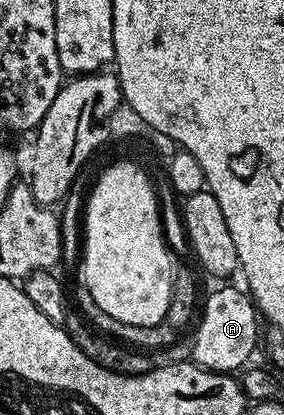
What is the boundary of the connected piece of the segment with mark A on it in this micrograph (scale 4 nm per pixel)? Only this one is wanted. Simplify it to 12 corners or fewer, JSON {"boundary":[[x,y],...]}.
{"boundary":[[250,293],[204,297],[192,363],[233,374],[252,361],[259,313]]}

